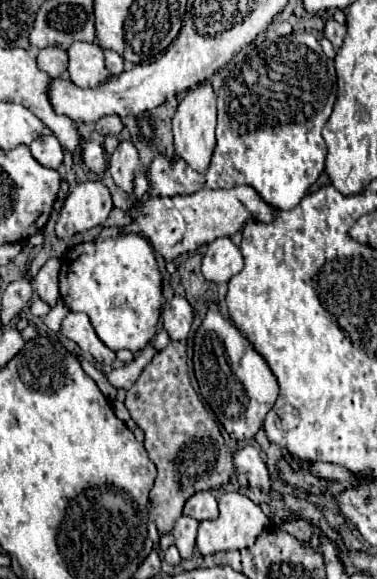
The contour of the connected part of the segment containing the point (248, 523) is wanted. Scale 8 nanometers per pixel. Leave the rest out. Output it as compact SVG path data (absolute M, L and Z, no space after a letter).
M223 493L219 499L219 517L215 521L203 521L199 525L199 535L197 535L197 551L207 557L219 551L227 551L227 549L245 549L251 547L255 543L255 539L267 531L271 525L269 517L261 511L261 507L257 503L253 503L247 495L243 493Z

